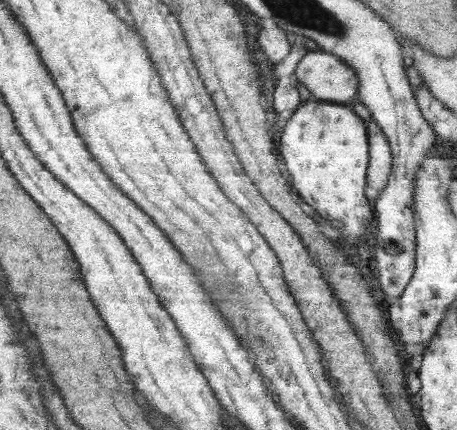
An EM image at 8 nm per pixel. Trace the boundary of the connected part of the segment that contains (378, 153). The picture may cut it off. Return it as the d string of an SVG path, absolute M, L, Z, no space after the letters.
M374 119L368 120L366 124L370 142L369 186L382 192L388 187L394 167L392 148L387 136Z

